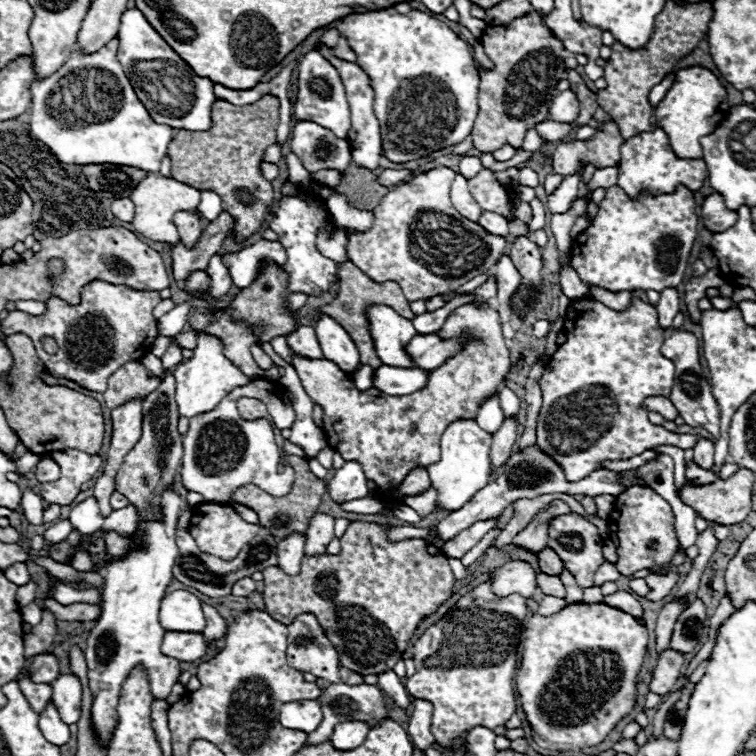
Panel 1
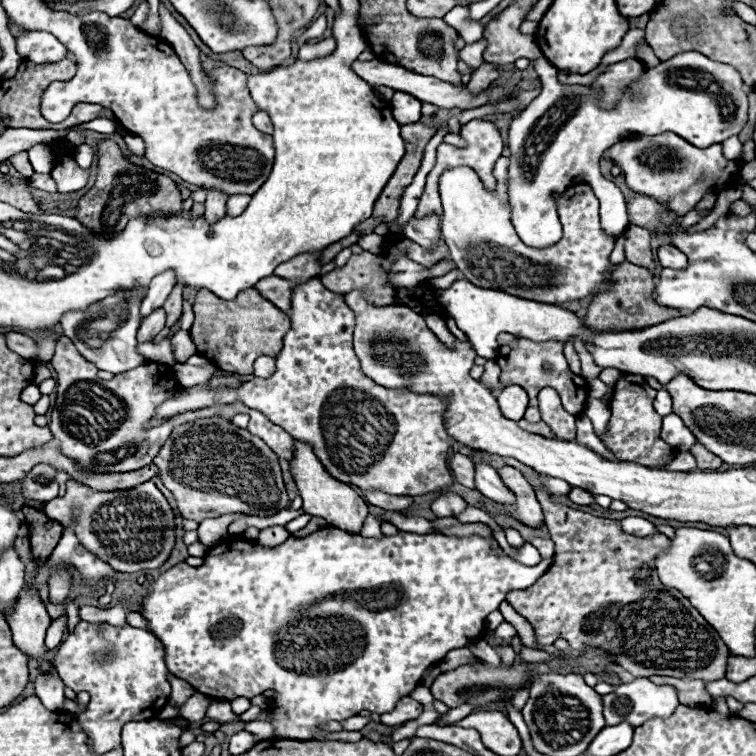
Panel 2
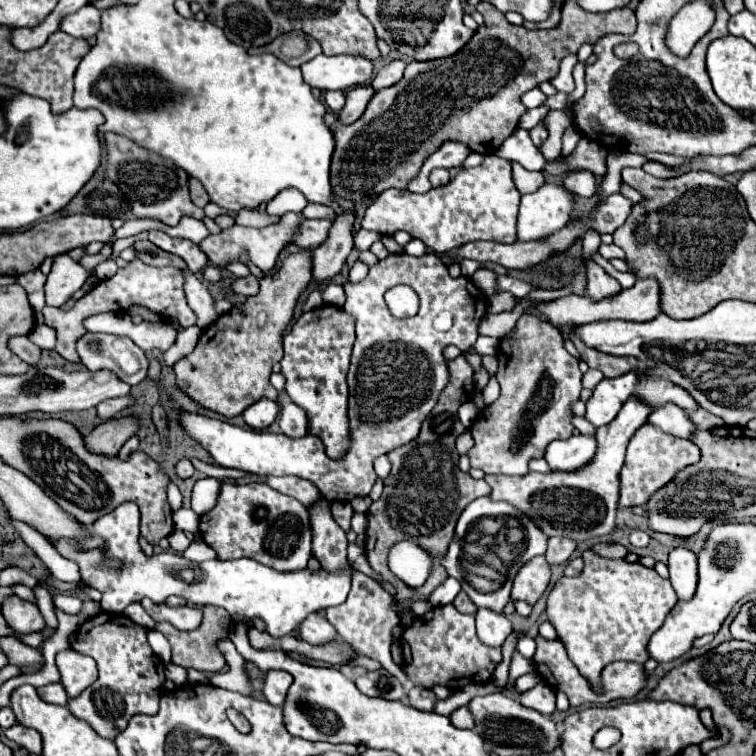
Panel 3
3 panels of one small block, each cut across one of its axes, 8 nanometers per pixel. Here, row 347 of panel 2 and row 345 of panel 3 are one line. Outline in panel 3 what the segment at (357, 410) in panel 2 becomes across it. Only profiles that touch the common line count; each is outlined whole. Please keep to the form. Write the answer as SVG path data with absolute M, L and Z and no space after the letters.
M320 306L304 312L284 334L284 358L280 360L286 376L286 394L308 416L308 434L318 436L330 458L342 458L350 444L348 424L348 364L354 344L354 320L336 306Z

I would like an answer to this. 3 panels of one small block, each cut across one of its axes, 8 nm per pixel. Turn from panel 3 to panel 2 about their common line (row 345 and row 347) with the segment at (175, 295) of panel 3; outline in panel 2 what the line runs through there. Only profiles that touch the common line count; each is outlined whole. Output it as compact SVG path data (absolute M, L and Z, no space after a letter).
M66 336L58 340L56 354L50 360L50 364L58 374L58 394L56 394L56 404L52 408L48 428L52 430L54 438L60 444L60 452L80 462L82 468L98 468L98 472L132 472L134 468L144 468L146 464L152 464L152 460L158 456L162 444L170 438L174 428L186 422L194 422L198 418L218 416L224 420L232 420L236 414L250 416L248 430L254 436L262 438L278 458L284 458L284 460L292 458L294 438L280 426L266 420L266 416L262 416L260 412L246 408L242 402L214 404L208 408L182 412L156 426L146 428L150 420L154 418L156 408L164 404L164 400L170 400L184 390L174 378L174 370L166 364L146 362L128 372L116 374L114 380L100 380L96 376L98 368L94 366L94 362L88 362L74 348L72 340L68 340Z

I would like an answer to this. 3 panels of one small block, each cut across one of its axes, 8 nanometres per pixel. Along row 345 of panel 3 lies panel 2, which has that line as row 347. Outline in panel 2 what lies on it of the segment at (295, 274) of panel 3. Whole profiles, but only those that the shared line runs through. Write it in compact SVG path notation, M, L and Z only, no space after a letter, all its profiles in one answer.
M202 288L194 300L194 314L196 320L190 328L190 334L198 354L214 360L214 364L226 372L250 374L250 368L258 356L276 356L282 350L282 338L290 330L288 314L262 298L256 288L240 292L234 300L222 300Z

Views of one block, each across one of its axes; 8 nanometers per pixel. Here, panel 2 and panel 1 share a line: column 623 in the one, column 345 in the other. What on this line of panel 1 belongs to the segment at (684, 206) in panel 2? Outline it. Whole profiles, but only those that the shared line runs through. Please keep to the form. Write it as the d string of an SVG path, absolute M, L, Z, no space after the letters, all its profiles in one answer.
M302 120L294 126L290 148L308 172L318 172L326 168L336 168L344 172L350 164L352 152L348 140L336 138L328 128L308 120Z

